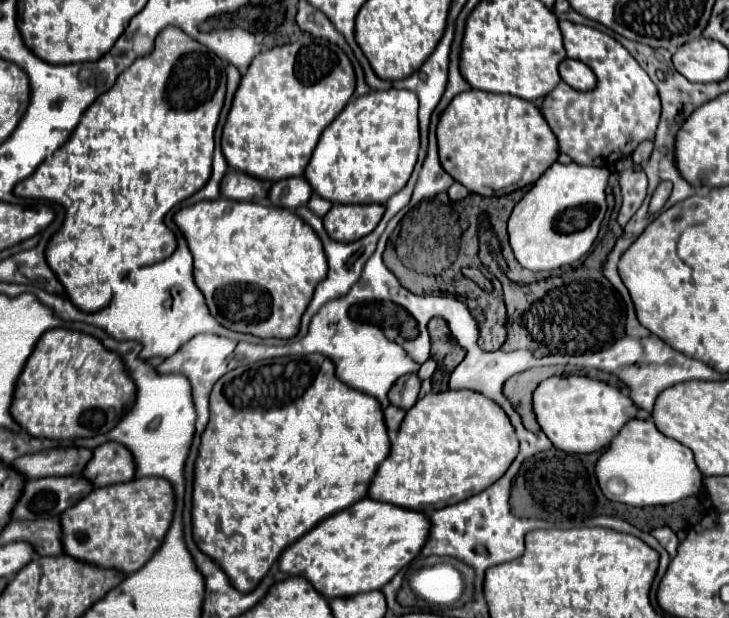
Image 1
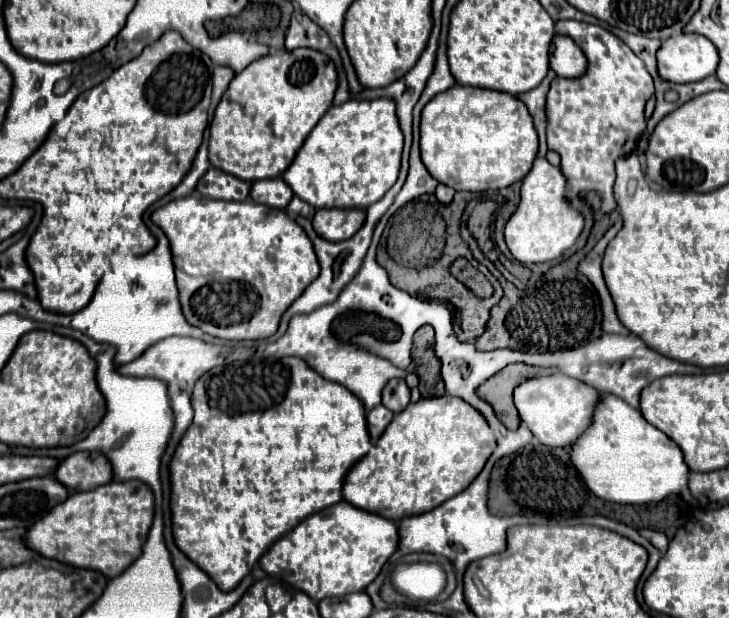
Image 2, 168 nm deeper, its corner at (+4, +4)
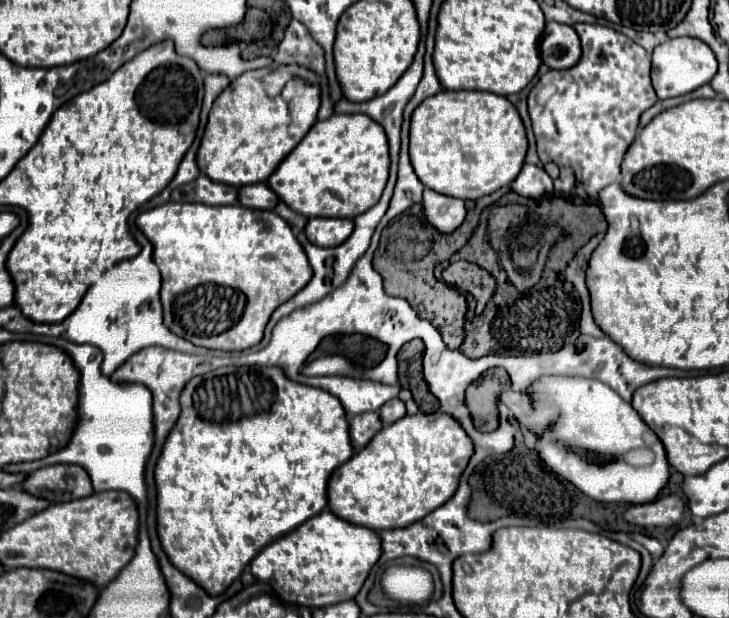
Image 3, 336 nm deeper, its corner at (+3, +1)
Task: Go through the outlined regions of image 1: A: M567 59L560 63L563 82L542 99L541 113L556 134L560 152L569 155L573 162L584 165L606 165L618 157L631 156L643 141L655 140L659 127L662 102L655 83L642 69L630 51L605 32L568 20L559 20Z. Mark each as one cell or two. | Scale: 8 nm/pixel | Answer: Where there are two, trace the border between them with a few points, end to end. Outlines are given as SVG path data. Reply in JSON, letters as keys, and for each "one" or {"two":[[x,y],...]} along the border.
{"A":{"two":[[567,58],[583,62],[595,75],[596,82],[590,90],[584,91],[563,82]]}}

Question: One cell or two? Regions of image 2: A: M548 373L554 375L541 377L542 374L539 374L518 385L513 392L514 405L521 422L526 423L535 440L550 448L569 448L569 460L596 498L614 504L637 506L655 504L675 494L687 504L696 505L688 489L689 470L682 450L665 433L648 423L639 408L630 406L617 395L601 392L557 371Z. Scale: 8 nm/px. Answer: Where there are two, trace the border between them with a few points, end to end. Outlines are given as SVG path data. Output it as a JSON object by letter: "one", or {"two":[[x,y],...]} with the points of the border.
{"A":{"two":[[601,392],[592,411],[590,422],[568,446]]}}

